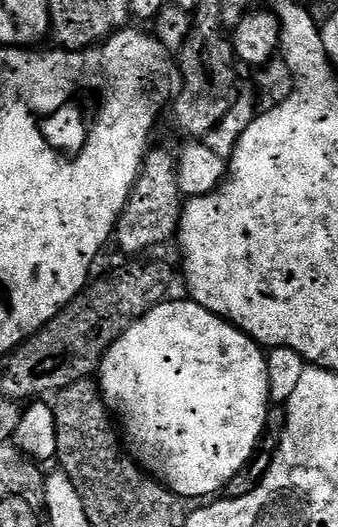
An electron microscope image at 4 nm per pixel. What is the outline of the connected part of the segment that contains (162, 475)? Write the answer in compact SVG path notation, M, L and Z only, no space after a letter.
M191 298L185 300L166 299L154 304L153 309L143 318L139 318L111 347L101 360L99 369L99 391L105 407L115 417L120 431L123 433L123 443L130 456L153 477L170 488L177 496L192 502L200 496L213 498L224 489L228 480L235 478L242 468L254 459L257 443L262 443L265 424L269 420L271 401L269 398L269 362L262 345L256 344L247 333L241 331L235 324L229 323L211 310L199 306Z

